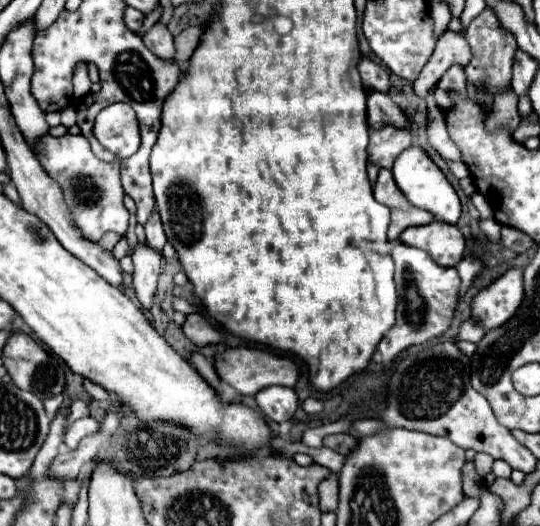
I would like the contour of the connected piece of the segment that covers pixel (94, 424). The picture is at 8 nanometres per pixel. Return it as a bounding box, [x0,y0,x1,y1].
[65,416,99,450]

